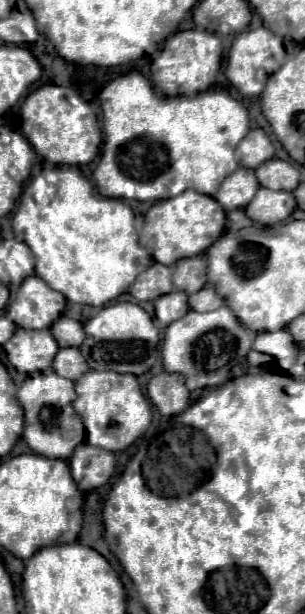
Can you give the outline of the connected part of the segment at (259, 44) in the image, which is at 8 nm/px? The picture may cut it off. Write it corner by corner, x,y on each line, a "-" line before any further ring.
264,26
256,28
256,30
246,30
234,38
230,54
228,54
228,66
226,66
224,74
230,80
230,84
240,90
240,94
260,96
268,76
274,74
282,66
284,58
286,58
286,52
284,52
282,40
274,32
270,32

